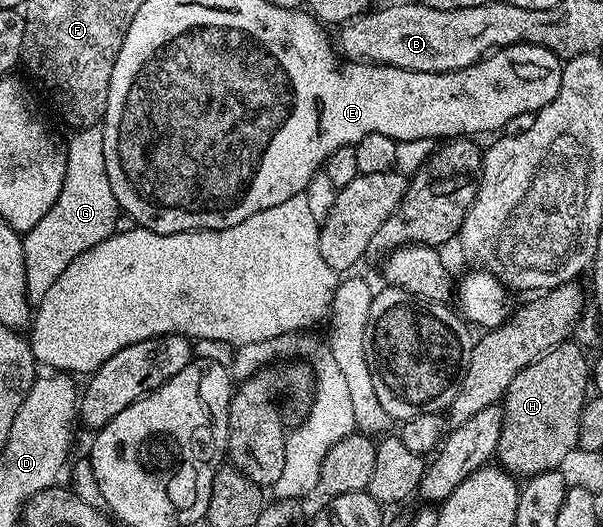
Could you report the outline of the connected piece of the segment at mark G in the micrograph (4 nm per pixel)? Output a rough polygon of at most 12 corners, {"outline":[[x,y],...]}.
{"outline":[[101,125],[65,147],[56,204],[22,239],[37,304],[119,229]]}

